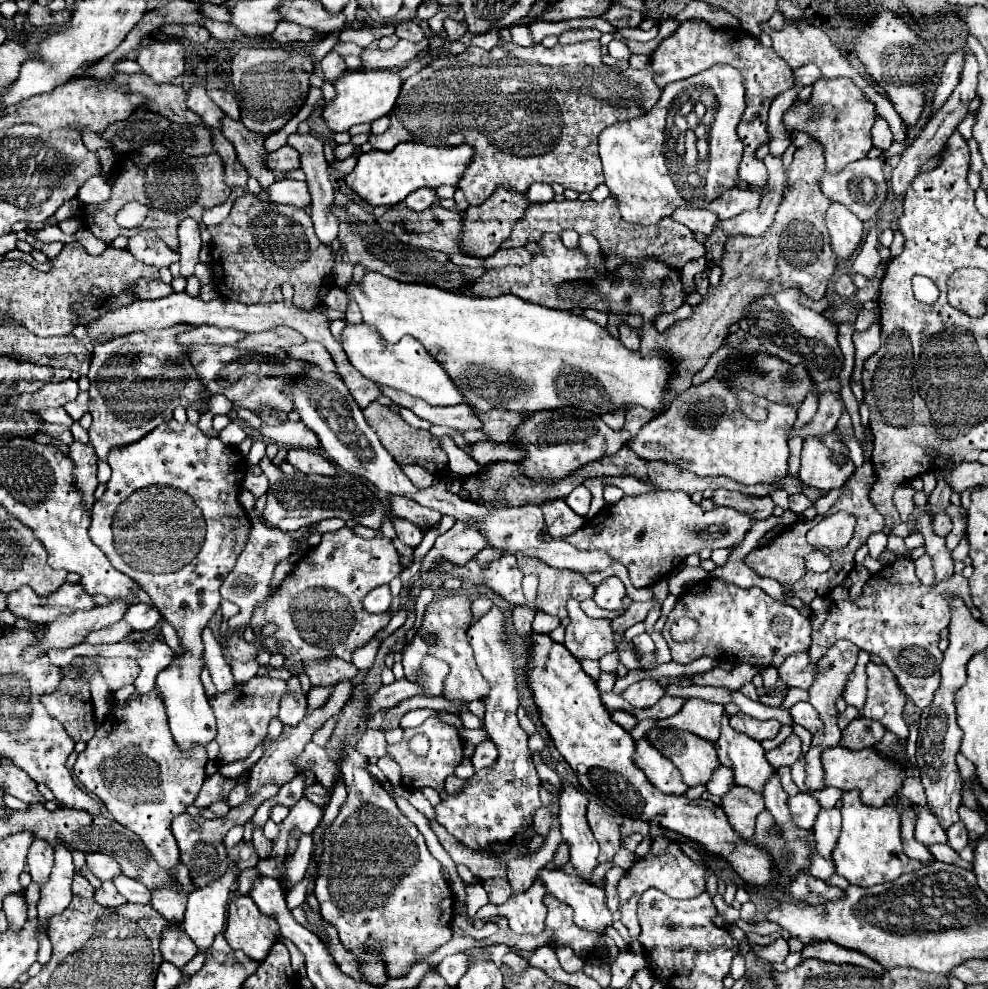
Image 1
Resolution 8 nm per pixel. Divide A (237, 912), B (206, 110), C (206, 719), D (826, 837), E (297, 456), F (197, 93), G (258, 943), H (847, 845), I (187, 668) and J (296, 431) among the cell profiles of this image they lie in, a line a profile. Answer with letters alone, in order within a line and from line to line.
A G
B F
C I
D
E
H
J

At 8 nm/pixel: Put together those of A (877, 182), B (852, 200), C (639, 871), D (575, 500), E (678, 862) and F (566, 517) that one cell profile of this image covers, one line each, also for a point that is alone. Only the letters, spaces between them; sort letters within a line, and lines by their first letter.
A B
C E
D
F

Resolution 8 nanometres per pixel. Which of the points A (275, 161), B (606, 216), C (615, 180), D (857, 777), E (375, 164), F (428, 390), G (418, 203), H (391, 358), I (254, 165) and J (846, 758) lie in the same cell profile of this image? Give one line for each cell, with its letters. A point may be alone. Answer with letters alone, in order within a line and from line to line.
A
B
C
D J
E
F H
G
I

